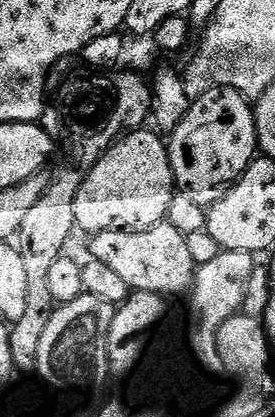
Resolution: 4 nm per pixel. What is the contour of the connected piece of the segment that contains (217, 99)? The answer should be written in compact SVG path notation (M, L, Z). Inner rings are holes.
M222 85L209 89L192 102L183 121L167 137L176 192L208 207L244 175L259 153L254 112L250 98Z

